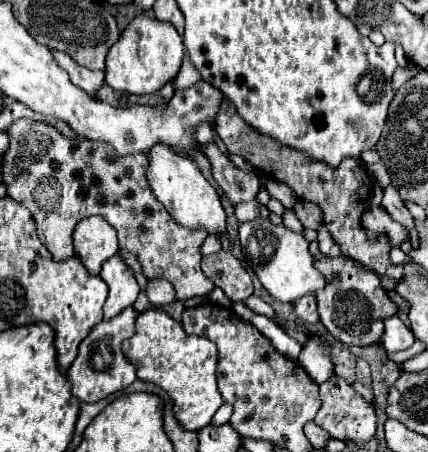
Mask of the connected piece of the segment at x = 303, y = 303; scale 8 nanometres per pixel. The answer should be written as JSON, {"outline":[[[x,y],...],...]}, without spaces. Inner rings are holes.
{"outline":[[[306,294],[302,296],[302,300],[294,302],[294,310],[296,314],[306,322],[306,324],[312,324],[316,326],[318,324],[318,306],[316,306],[316,296],[314,294]]]}

